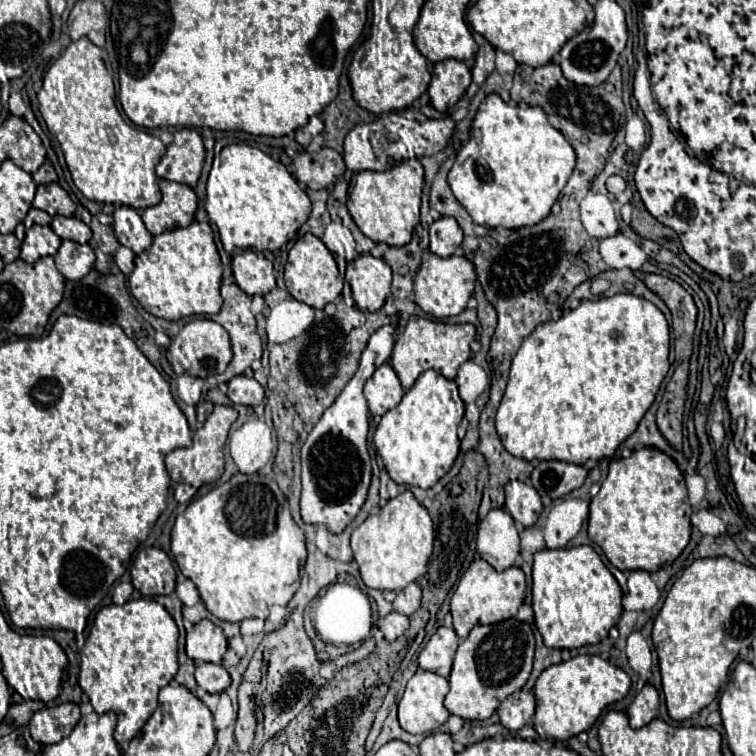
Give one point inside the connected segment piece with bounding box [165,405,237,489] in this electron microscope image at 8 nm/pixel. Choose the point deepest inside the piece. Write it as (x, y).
(201, 464)

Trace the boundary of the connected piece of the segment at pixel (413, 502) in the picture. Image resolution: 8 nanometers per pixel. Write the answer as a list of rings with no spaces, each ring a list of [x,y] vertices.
[[[411,491],[389,499],[379,513],[369,515],[351,535],[351,549],[359,565],[361,579],[367,587],[383,591],[401,591],[427,573],[427,563],[433,553],[435,529],[427,509],[413,497]]]

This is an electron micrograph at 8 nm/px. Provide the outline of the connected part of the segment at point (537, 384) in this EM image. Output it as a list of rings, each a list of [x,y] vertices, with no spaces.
[[[617,293],[581,305],[557,321],[547,321],[521,343],[511,361],[509,383],[497,409],[495,427],[505,449],[527,461],[559,459],[583,465],[587,459],[613,457],[617,447],[637,429],[641,417],[669,371],[669,325],[651,301]]]

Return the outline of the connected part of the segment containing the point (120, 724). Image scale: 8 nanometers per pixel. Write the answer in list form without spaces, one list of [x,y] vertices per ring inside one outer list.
[[[131,599],[123,605],[107,605],[103,607],[93,621],[89,637],[85,639],[85,647],[81,651],[81,673],[79,673],[79,687],[89,695],[91,705],[97,713],[115,711],[117,713],[117,727],[115,739],[131,741],[145,721],[157,709],[157,693],[165,687],[177,673],[177,625],[173,617],[167,613],[163,605],[153,599]]]

